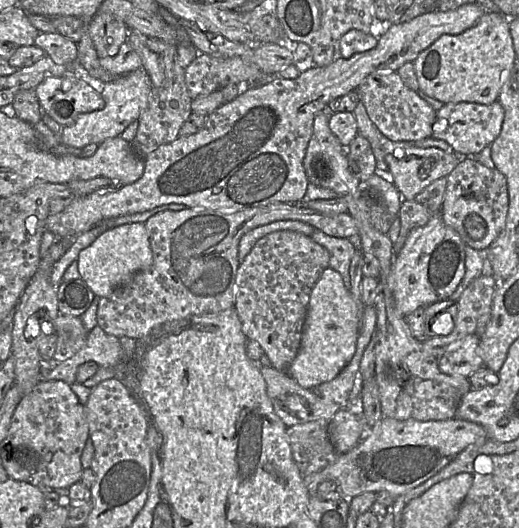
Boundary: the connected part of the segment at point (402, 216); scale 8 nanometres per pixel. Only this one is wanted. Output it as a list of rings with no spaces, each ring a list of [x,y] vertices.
[[[447,177],[439,178],[417,194],[413,200],[401,203],[398,213],[400,233],[393,246],[394,258],[413,229],[424,226],[433,215],[440,213],[446,186]]]

